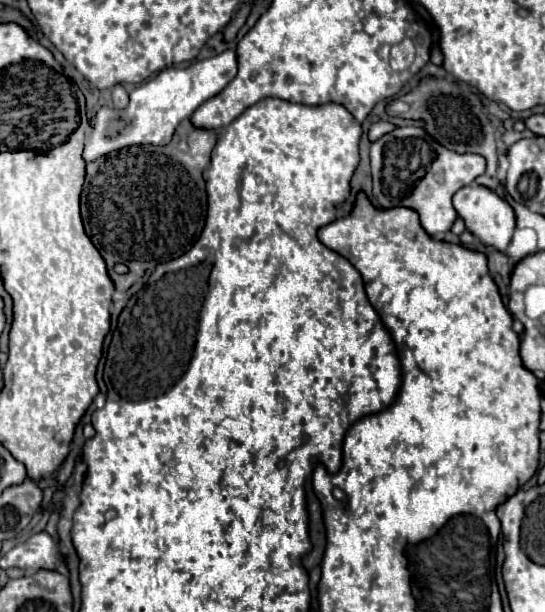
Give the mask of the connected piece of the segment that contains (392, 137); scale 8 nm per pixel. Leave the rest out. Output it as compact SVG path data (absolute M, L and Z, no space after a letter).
M396 127L392 133L384 135L370 147L370 161L372 161L372 179L374 179L374 197L380 203L380 207L398 207L406 205L420 213L420 223L426 229L428 235L446 233L454 219L456 211L452 207L452 195L464 187L470 185L478 175L486 171L486 161L480 155L460 155L454 151L446 151L442 145L434 143L434 147L426 147L424 143L426 133L420 127Z

